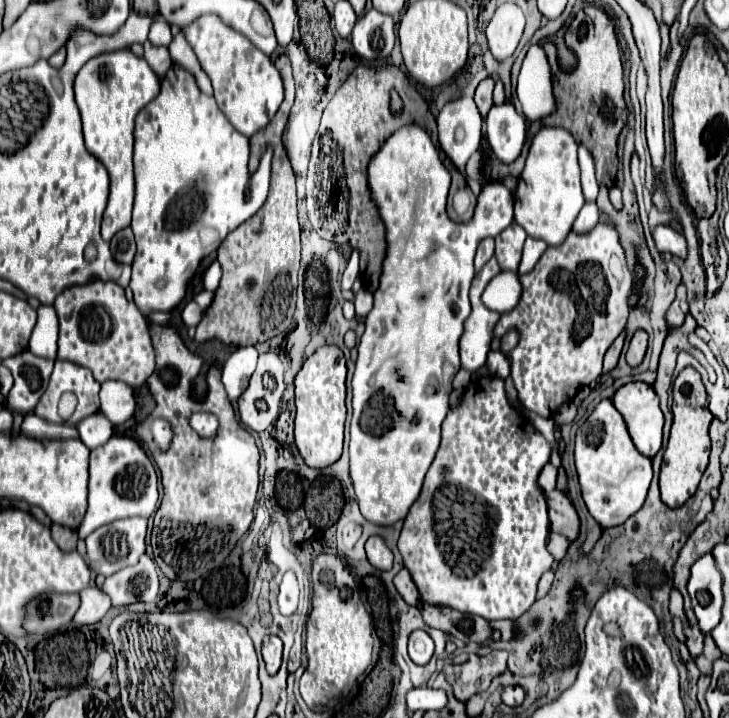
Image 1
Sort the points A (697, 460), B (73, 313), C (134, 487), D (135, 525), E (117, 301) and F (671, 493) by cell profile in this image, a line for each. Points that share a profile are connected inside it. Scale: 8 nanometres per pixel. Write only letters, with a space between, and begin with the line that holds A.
A F
B E
C
D

